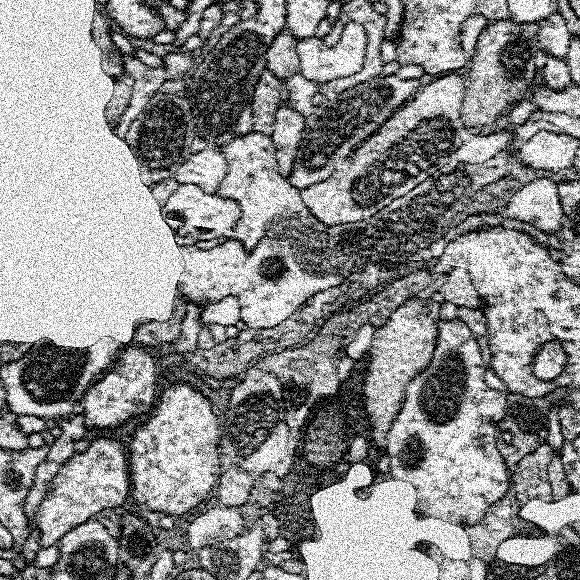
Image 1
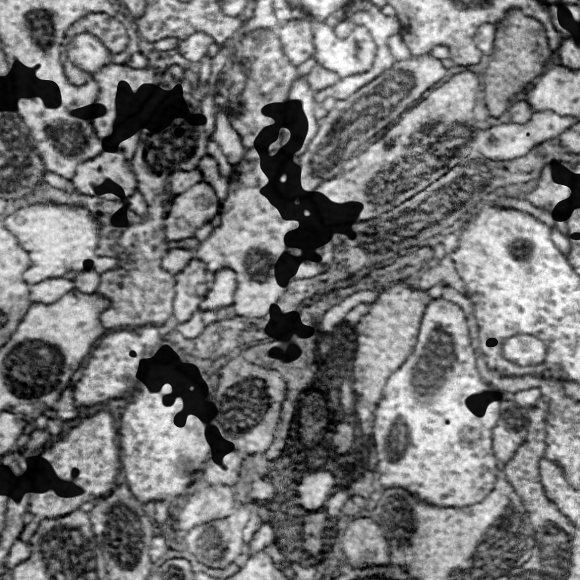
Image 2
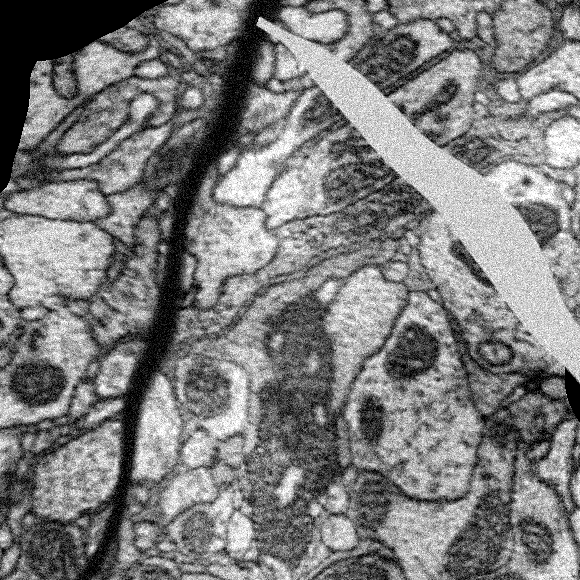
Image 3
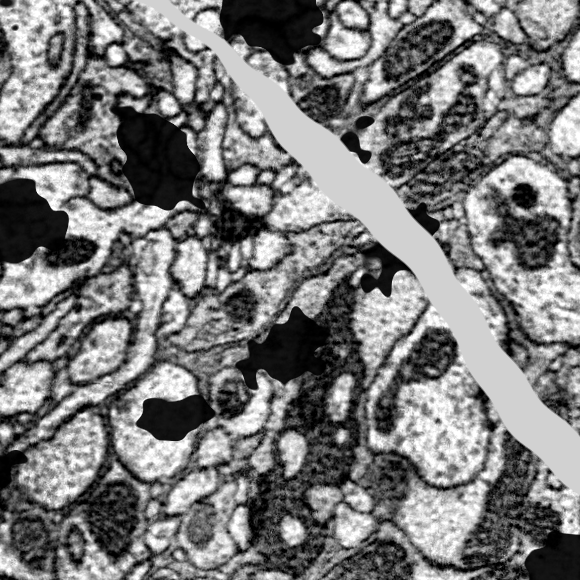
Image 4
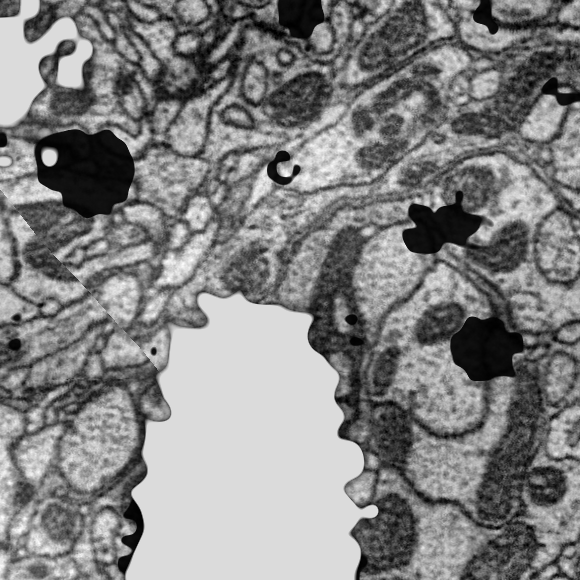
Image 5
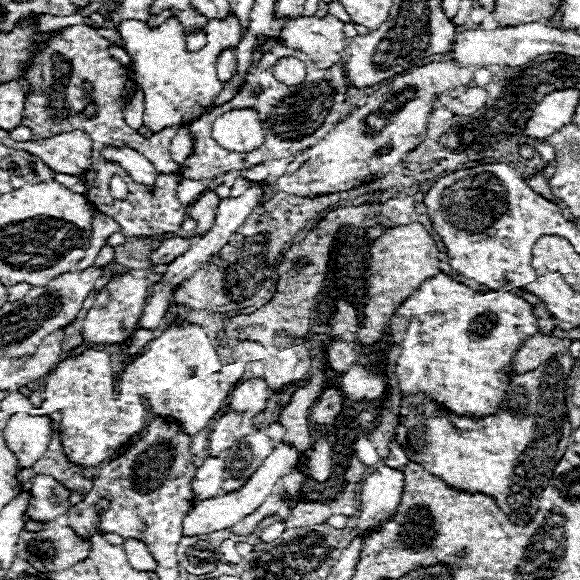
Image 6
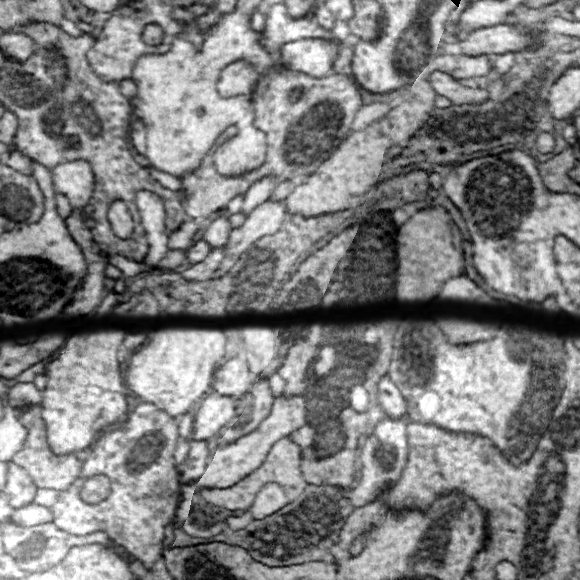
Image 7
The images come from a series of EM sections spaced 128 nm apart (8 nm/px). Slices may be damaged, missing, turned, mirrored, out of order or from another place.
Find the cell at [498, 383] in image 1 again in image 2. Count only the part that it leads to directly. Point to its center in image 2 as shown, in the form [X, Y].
[527, 398]

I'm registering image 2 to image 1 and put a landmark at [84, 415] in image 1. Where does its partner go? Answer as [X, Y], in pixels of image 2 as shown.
[70, 412]

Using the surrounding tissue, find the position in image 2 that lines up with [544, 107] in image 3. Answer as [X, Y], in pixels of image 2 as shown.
[539, 123]

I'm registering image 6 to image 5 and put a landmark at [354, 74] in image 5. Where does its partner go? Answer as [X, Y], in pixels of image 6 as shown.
[354, 90]

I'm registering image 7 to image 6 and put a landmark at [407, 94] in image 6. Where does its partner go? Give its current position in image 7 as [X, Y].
[427, 85]

